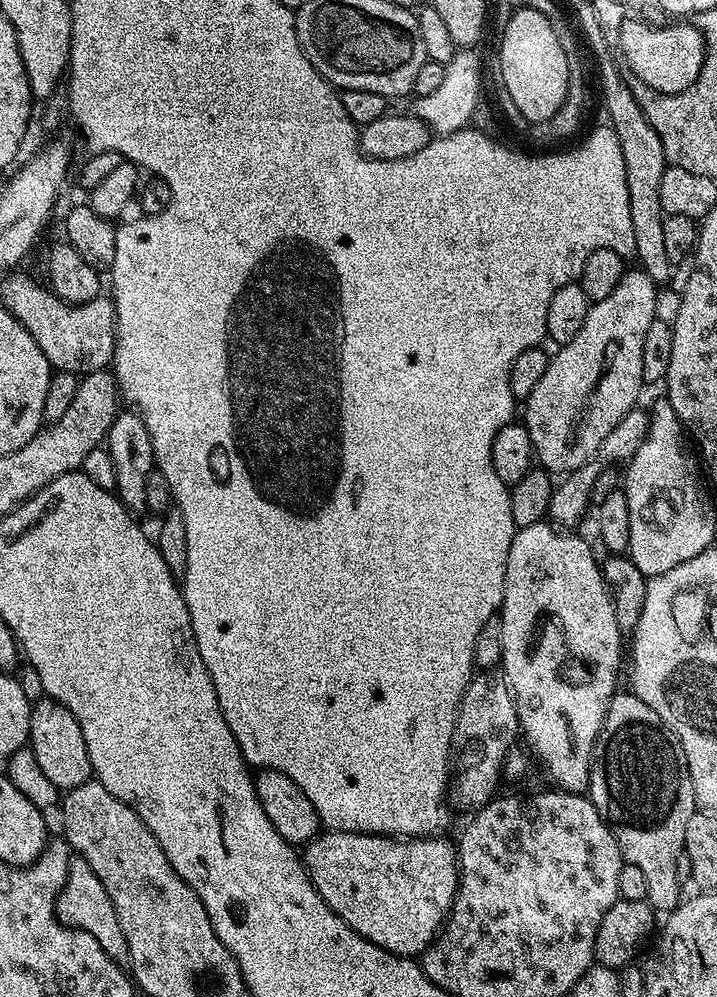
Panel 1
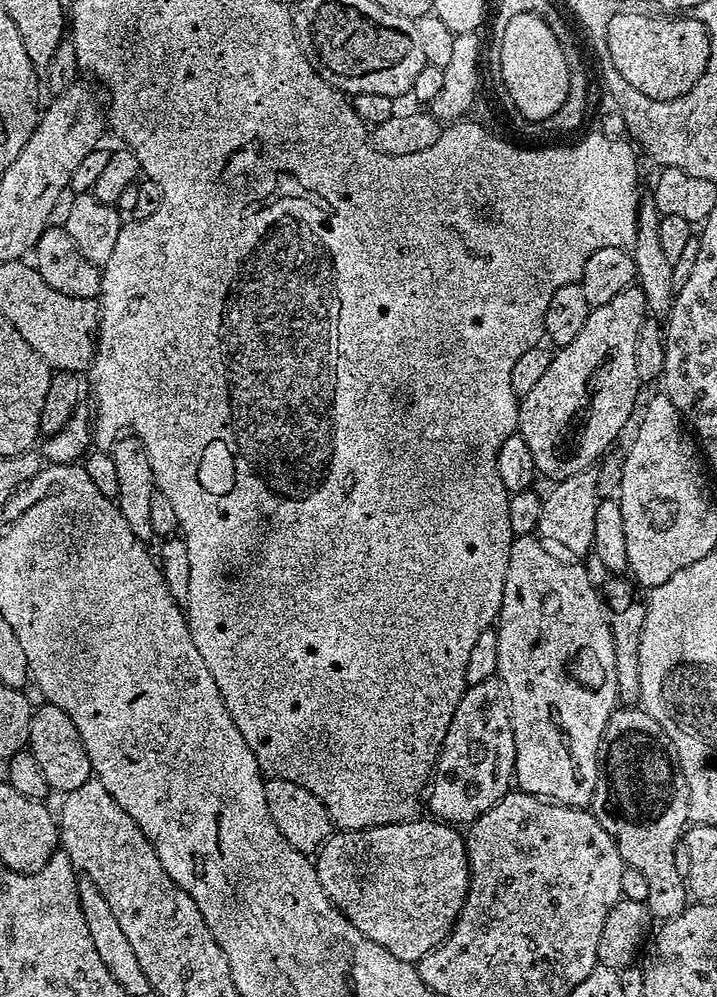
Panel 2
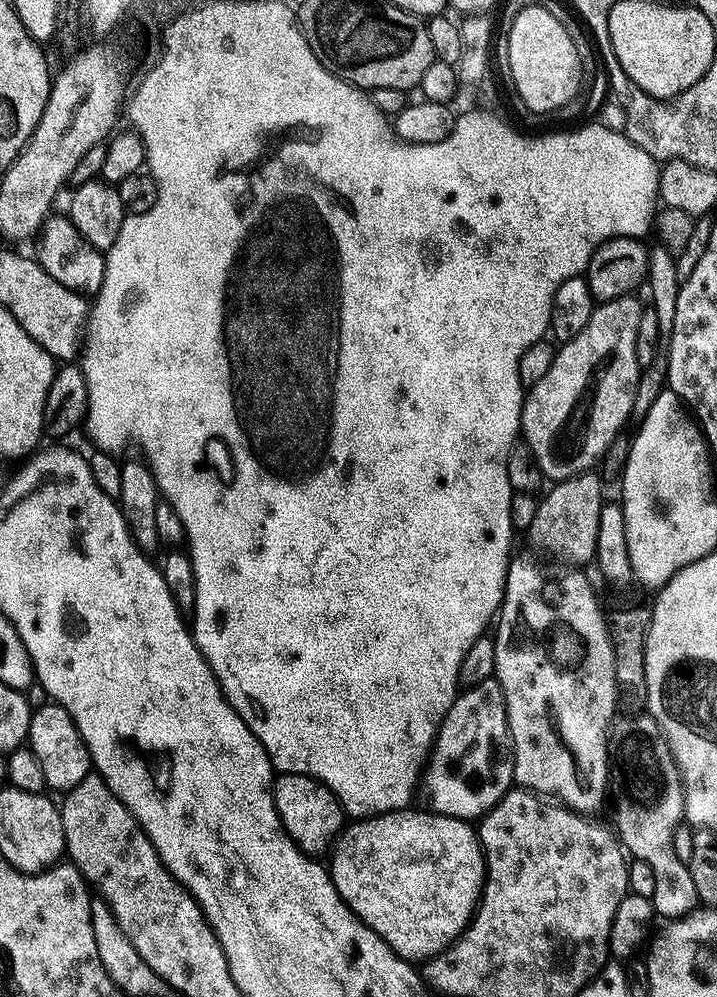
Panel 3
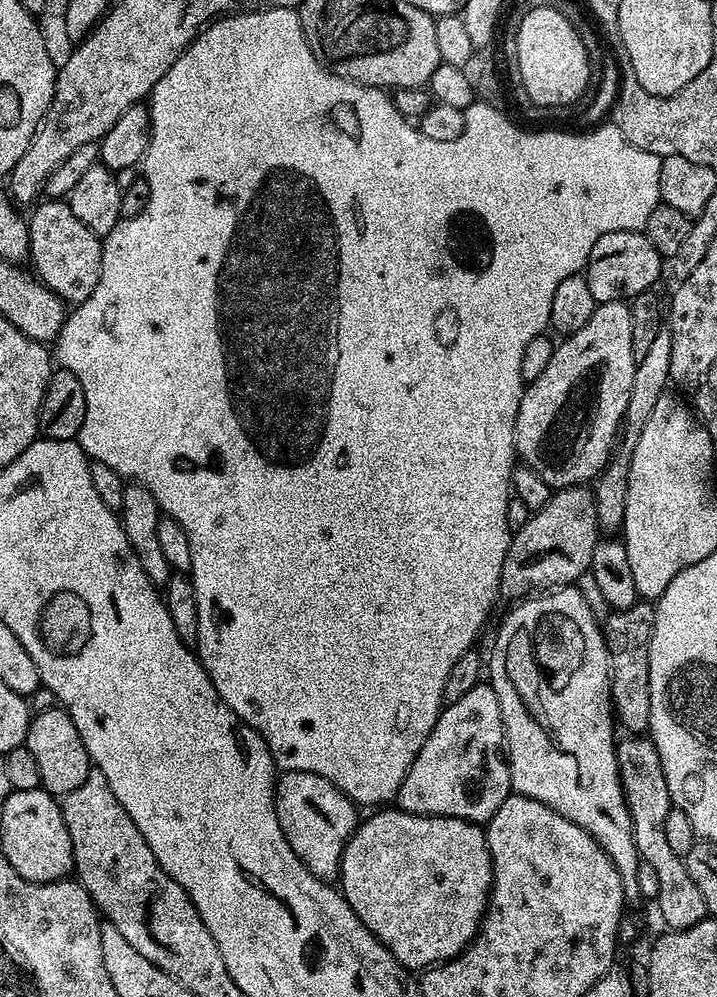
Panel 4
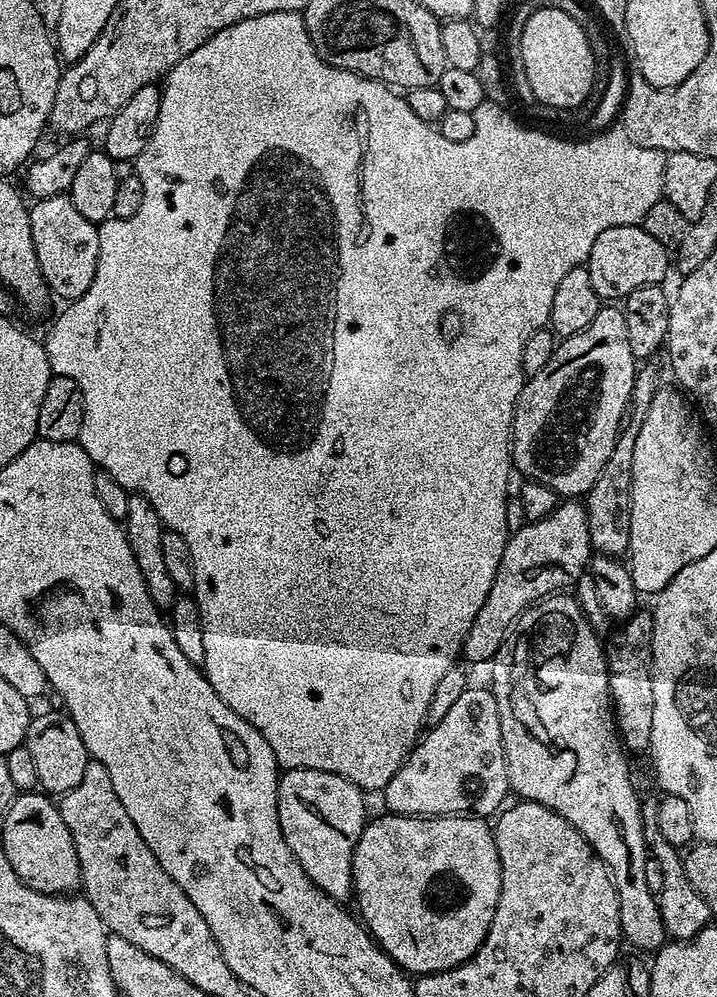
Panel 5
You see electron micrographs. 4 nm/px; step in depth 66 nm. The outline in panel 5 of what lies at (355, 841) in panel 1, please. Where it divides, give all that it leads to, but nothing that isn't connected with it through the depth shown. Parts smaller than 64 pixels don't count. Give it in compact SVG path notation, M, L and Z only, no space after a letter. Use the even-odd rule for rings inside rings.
M383 814L377 820L369 819L365 823L362 834L358 838L358 846L352 859L352 891L354 901L360 907L359 919L365 928L372 933L372 939L384 949L384 953L400 965L405 973L427 974L429 972L445 972L465 964L467 960L482 946L486 934L490 930L490 922L494 922L494 910L498 906L498 898L502 890L502 866L498 862L498 846L493 825L487 819L471 814L459 816L397 816Z

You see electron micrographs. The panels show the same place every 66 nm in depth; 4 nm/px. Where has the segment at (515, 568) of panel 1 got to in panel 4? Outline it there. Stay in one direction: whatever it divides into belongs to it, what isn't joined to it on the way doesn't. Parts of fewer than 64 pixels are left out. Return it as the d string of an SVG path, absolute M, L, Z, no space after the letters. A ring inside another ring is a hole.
M576 586L557 587L555 590L548 590L543 594L536 594L531 598L521 599L511 606L513 608L505 614L504 621L501 622L500 629L496 632L496 641L492 644L492 657L486 660L486 676L491 683L494 694L498 694L498 706L502 710L504 743L506 745L506 759L508 762L508 779L510 781L511 791L515 795L534 798L538 802L550 806L558 814L562 814L562 818L570 818L570 822L582 826L582 830L589 832L600 843L600 849L608 855L610 862L614 862L614 866L622 878L625 901L639 901L641 894L638 890L636 875L638 874L638 866L642 861L636 849L636 843L634 842L630 810L624 801L624 791L620 785L620 771L616 765L618 736L612 733L612 724L614 728L614 713L612 710L610 653L604 644L604 634L601 625L597 623L594 614L591 613L590 606L587 605L586 598L583 597Z

